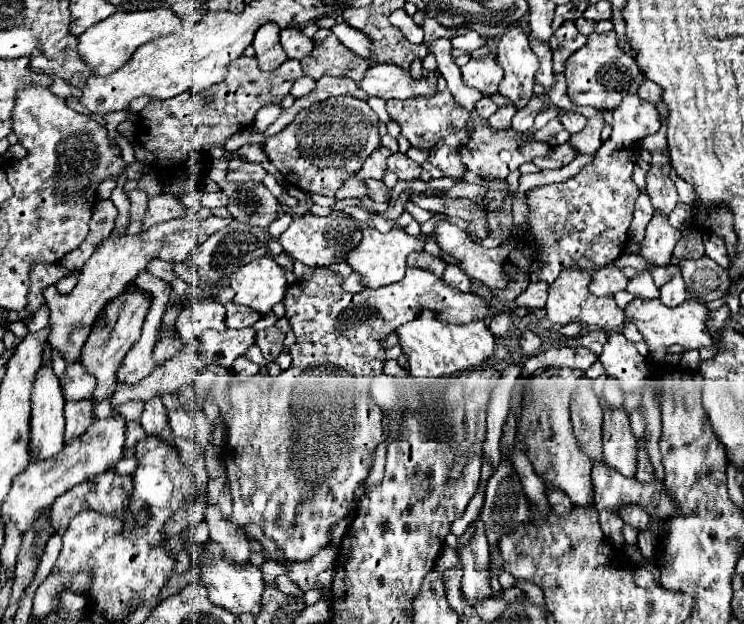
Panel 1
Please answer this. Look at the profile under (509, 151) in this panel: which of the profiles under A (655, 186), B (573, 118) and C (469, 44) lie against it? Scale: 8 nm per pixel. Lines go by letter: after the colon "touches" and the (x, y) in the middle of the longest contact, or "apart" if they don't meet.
A: apart
B: apart
C: apart

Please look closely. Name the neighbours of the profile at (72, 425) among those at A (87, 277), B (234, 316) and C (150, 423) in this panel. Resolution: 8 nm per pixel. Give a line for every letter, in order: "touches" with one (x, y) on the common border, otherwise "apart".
A: apart
B: apart
C: apart

